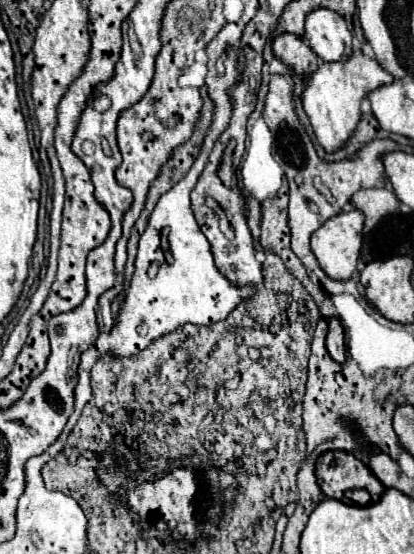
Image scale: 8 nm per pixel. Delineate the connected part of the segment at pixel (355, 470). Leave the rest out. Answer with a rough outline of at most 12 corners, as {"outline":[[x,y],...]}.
{"outline":[[344,450],[318,458],[316,480],[326,498],[384,486],[360,458]]}

